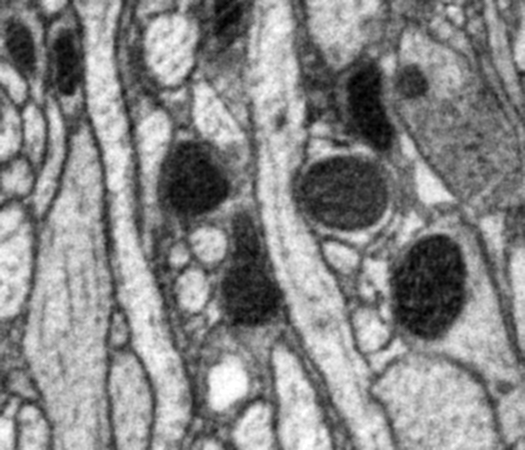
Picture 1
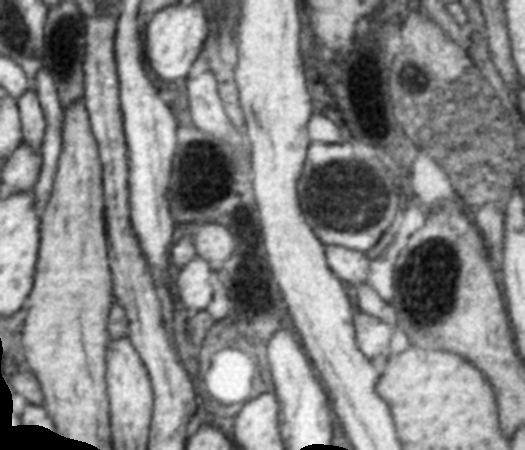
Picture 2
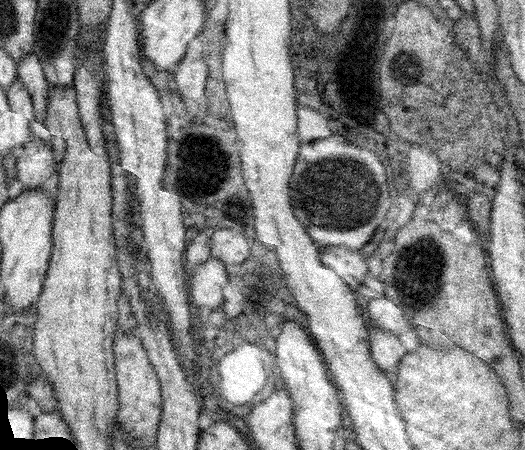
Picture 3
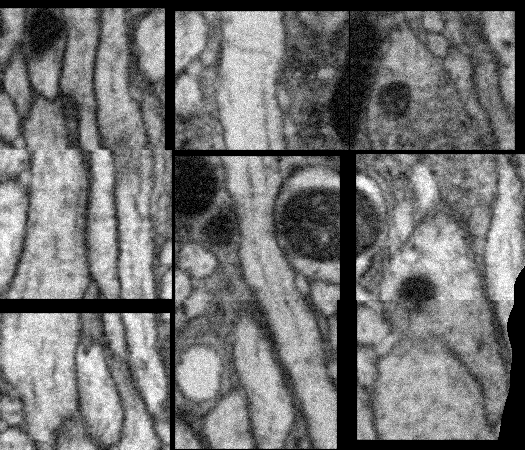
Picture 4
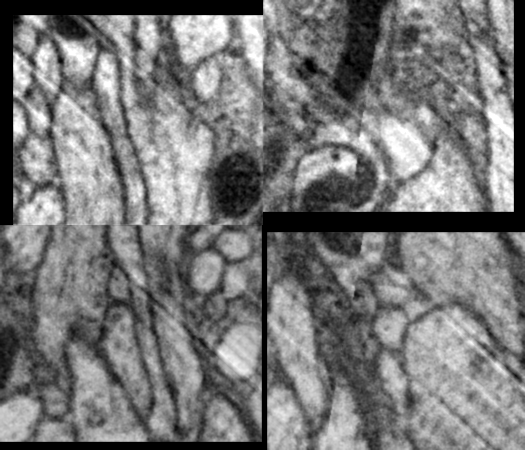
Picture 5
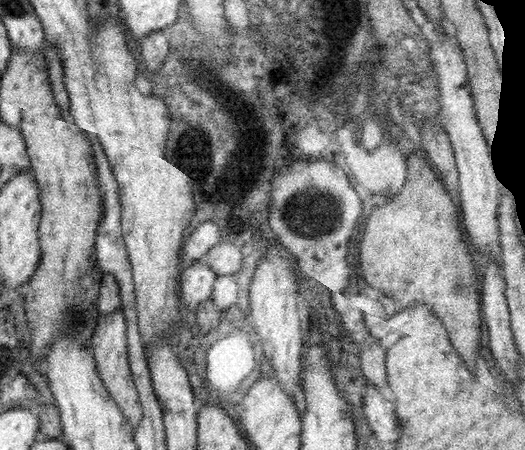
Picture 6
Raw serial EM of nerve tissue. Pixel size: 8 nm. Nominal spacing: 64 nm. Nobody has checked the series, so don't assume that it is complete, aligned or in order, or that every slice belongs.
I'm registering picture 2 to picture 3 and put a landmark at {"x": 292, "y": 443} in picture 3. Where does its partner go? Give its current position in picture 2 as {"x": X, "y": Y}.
{"x": 283, "y": 438}

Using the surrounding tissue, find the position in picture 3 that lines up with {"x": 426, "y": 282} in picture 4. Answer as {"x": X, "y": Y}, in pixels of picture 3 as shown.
{"x": 430, "y": 252}

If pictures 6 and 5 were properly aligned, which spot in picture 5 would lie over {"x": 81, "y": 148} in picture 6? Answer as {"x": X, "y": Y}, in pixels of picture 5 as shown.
{"x": 108, "y": 152}

